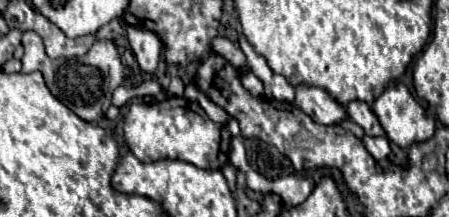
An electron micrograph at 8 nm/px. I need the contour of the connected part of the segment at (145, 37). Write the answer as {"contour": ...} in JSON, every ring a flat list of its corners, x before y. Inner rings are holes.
{"contour":[[128,27,128,41,130,41,130,47,134,51,138,65,146,73,154,73,160,61,160,51,162,51,162,41,158,39,158,35,146,29]]}

